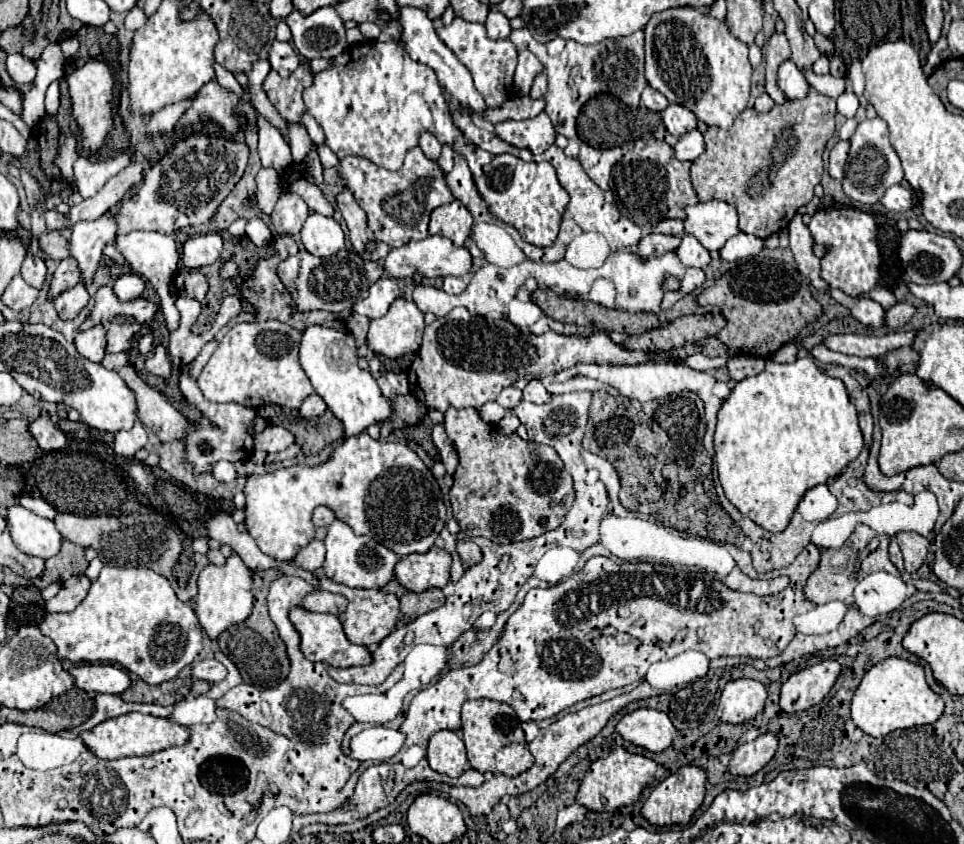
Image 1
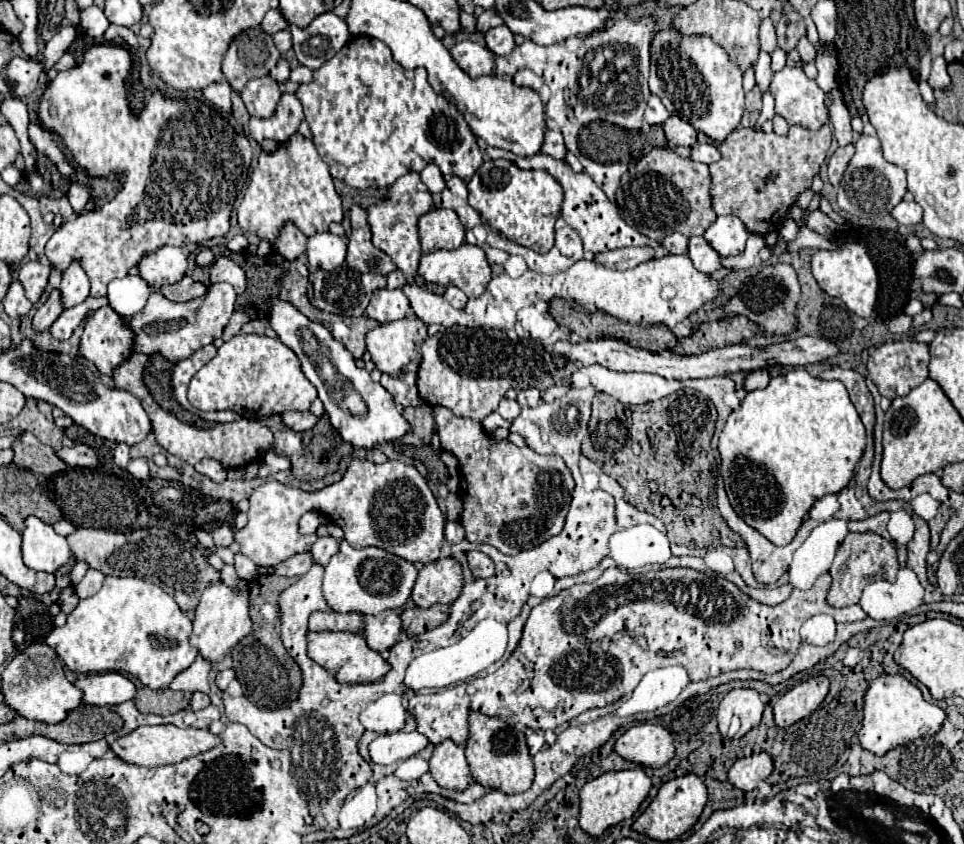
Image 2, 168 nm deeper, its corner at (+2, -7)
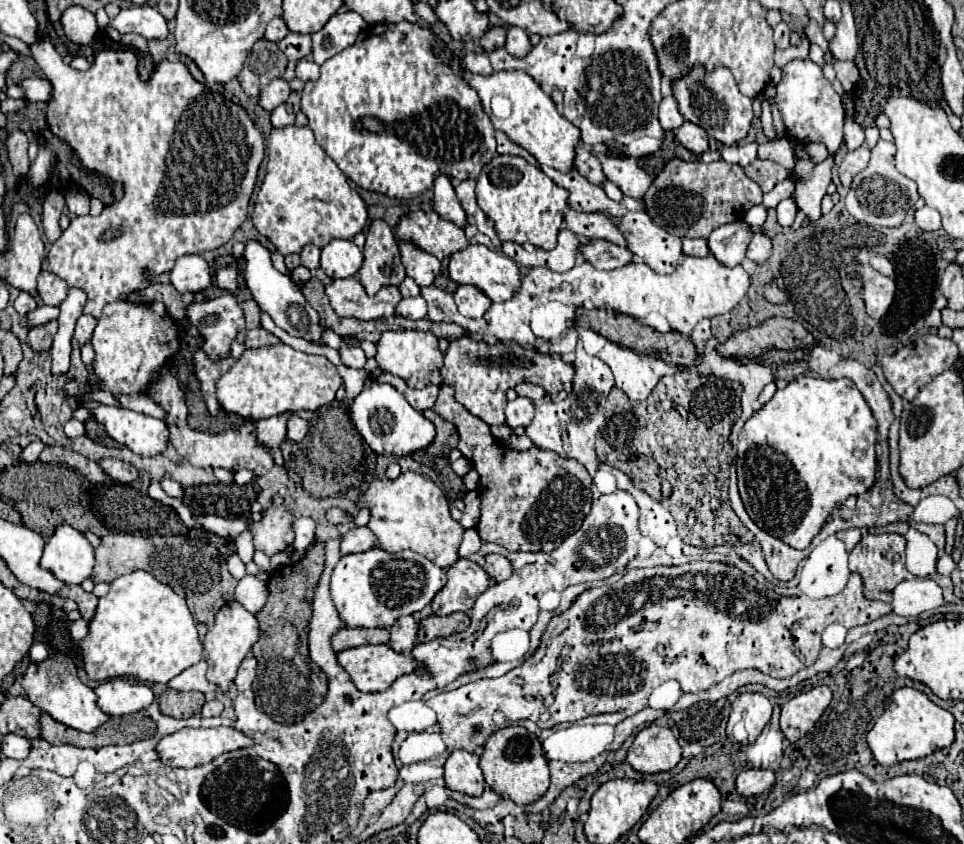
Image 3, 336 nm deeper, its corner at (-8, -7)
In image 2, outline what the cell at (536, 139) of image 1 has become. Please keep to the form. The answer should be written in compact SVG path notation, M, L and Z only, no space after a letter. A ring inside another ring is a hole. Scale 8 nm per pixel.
M545 127L545 139L541 145L541 153L551 155L555 159L565 159L565 143L561 137L561 131L557 127Z

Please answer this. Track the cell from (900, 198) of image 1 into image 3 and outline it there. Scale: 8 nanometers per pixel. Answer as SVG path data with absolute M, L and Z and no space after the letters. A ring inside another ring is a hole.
M923 207L915 211L915 223L923 229L923 231L937 231L941 229L941 217L935 209Z

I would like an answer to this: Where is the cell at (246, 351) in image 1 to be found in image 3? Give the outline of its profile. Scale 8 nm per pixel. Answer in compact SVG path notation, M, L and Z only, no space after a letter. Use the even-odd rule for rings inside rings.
M277 343L267 349L247 349L229 373L217 381L217 399L225 411L247 421L259 421L283 413L317 411L335 399L341 383L343 379L327 357L309 355Z

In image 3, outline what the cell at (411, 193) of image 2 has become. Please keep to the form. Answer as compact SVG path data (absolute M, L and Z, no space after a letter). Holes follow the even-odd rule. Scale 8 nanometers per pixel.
M399 243L399 249L401 249L401 259L407 269L407 275L411 279L415 279L415 283L419 287L433 285L439 269L441 269L441 261L435 255L429 255L425 251L417 249L413 243Z

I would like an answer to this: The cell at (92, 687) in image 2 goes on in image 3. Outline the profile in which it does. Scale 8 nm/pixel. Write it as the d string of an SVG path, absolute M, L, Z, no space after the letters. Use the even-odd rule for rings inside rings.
M113 679L101 683L97 689L97 703L103 709L103 713L111 717L137 713L141 709L147 709L155 695L149 685L145 683L133 683L127 679Z

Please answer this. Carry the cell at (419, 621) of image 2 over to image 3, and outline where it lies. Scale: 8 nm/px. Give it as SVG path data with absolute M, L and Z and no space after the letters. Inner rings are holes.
M451 613L447 617L437 617L431 615L419 623L419 641L427 643L437 637L447 637L459 631L465 631L469 627L469 617L467 613Z

